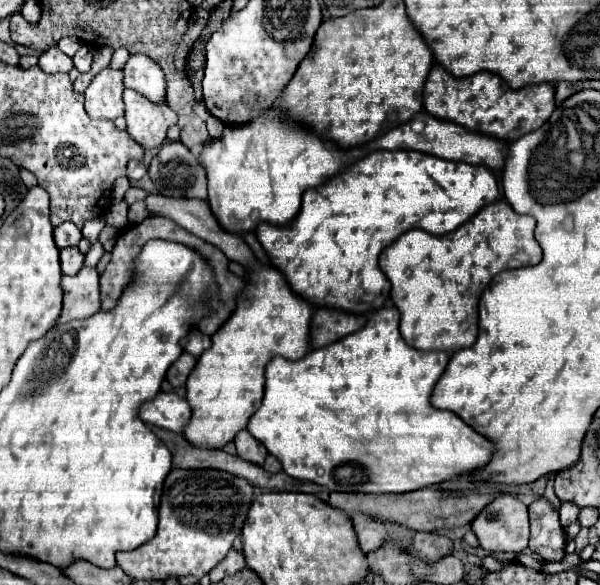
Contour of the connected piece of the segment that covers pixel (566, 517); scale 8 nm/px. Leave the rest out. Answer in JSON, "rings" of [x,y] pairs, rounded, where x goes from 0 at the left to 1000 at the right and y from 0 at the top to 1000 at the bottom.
{"rings":[[[935,860],[932,884],[937,901],[943,903],[963,889],[968,868],[955,860]]]}

